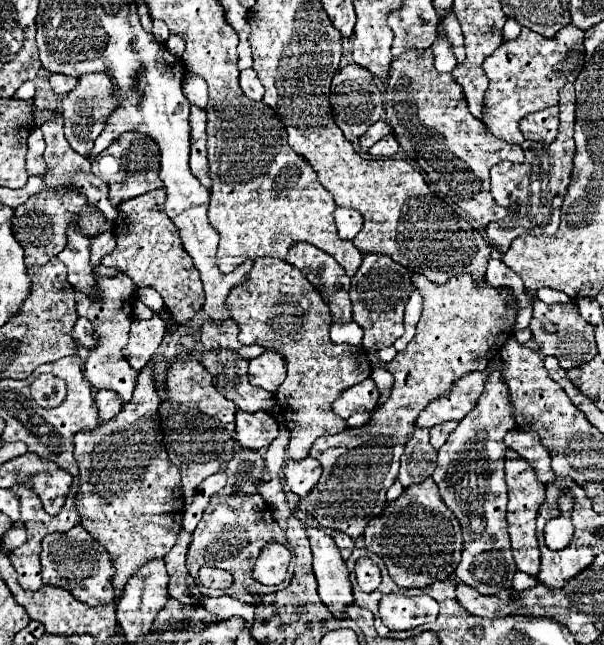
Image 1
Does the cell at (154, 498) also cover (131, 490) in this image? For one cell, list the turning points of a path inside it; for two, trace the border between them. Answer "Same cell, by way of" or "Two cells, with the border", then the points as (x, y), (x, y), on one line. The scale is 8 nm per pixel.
Same cell, by way of (143, 494)

